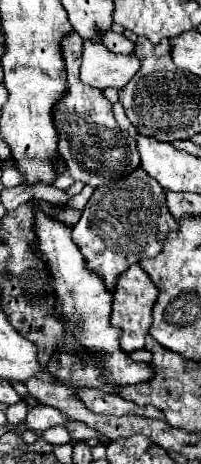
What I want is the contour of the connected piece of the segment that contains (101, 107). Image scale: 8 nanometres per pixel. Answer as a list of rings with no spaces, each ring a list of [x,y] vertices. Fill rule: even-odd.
[[[70,32],[66,38],[62,38],[62,58],[66,62],[68,94],[64,94],[54,106],[54,126],[58,130],[58,154],[66,160],[70,176],[96,188],[134,172],[140,166],[134,138],[130,138],[130,132],[118,128],[112,114],[112,104],[104,98],[102,90],[86,86],[78,78],[82,62],[82,38],[76,32]]]

